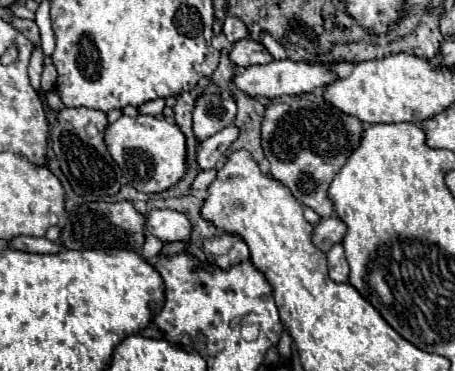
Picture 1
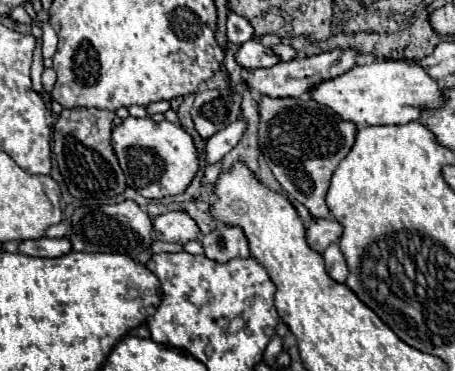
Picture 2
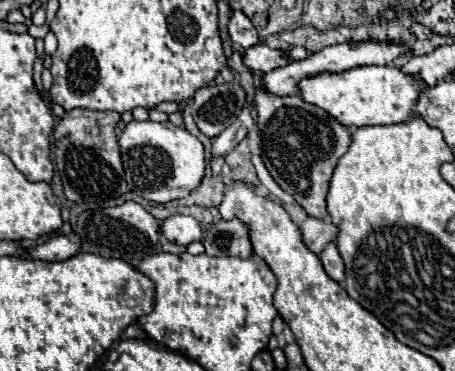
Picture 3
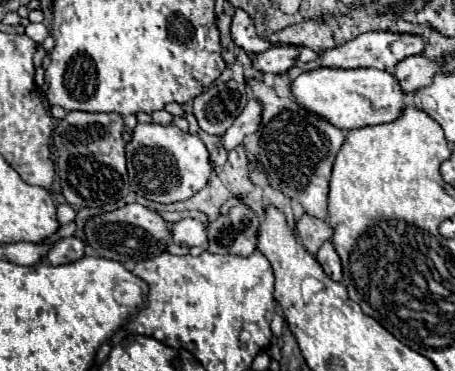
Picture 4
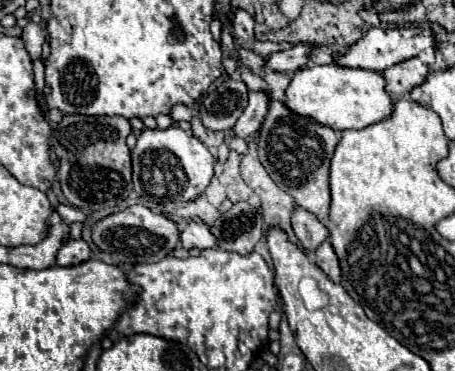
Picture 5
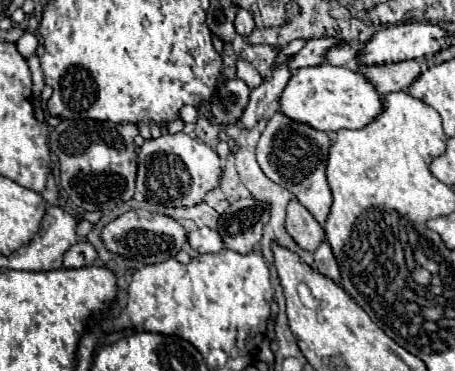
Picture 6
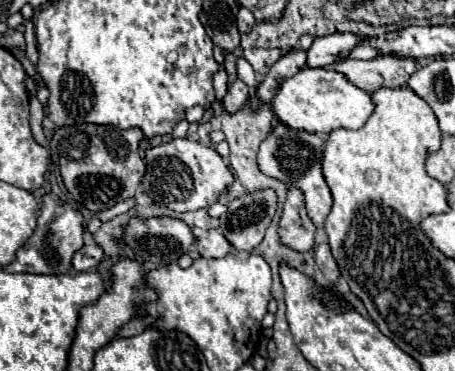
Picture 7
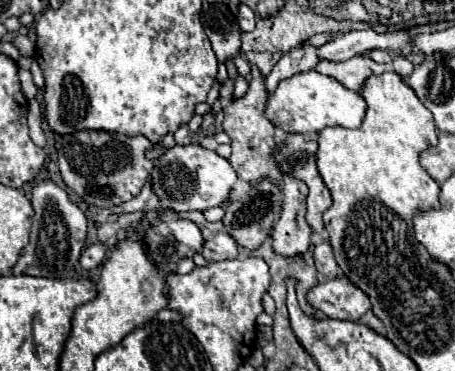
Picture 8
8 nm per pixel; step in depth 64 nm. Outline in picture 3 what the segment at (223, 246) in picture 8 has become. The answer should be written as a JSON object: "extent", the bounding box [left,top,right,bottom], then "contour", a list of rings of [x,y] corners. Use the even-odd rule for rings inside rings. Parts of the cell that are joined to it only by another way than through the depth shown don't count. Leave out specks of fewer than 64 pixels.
{"extent":[162,214,204,246],"contour":[[[176,214],[162,222],[162,236],[174,244],[188,246],[192,242],[200,242],[204,236],[204,230],[202,230],[200,222],[194,220],[192,216]]]}

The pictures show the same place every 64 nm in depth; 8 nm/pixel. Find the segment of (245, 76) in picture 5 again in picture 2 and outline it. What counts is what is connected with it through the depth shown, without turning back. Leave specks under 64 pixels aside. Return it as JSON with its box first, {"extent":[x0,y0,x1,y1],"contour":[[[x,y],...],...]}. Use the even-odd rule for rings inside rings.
{"extent":[260,96,356,218],"contour":[[[262,96],[260,102],[260,150],[268,162],[274,178],[282,190],[302,202],[314,218],[330,218],[326,206],[326,192],[330,178],[340,160],[350,152],[356,138],[356,124],[340,120],[330,108],[316,104],[310,98],[270,98]]]}

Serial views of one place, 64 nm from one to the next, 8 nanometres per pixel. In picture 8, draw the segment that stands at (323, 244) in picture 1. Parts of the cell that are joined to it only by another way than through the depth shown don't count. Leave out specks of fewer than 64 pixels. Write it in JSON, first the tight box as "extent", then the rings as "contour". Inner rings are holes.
{"extent":[272,174,310,258],"contour":[[[284,174],[284,208],[278,222],[272,228],[272,250],[278,256],[292,258],[300,256],[310,246],[310,234],[304,214],[306,214],[306,196],[308,186],[294,178],[292,174]]]}

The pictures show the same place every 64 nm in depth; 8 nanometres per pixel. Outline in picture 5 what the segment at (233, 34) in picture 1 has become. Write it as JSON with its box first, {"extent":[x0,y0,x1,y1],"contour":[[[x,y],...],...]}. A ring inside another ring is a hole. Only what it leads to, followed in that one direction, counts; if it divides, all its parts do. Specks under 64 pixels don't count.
{"extent":[232,10,294,56],"contour":[[[236,10],[234,14],[234,20],[232,20],[232,30],[234,30],[234,36],[244,40],[246,48],[252,48],[254,52],[262,54],[262,56],[268,56],[272,52],[282,52],[282,50],[288,50],[292,48],[294,44],[284,44],[284,46],[264,46],[262,42],[256,42],[254,40],[254,20],[248,12],[244,10]]]}

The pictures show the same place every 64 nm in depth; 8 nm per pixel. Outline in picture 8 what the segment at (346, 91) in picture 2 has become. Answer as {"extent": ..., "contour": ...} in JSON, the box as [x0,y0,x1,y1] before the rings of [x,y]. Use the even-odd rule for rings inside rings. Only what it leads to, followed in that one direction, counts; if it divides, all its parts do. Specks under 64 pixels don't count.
{"extent":[264,70,364,134],"contour":[[[310,70],[310,72],[296,74],[288,80],[282,80],[276,86],[276,90],[268,94],[264,116],[272,124],[282,126],[286,132],[296,132],[296,134],[316,134],[320,128],[326,126],[358,128],[364,118],[364,100],[360,100],[358,92],[352,92],[342,84],[336,84],[336,80],[328,76],[320,76],[318,72]]]}

